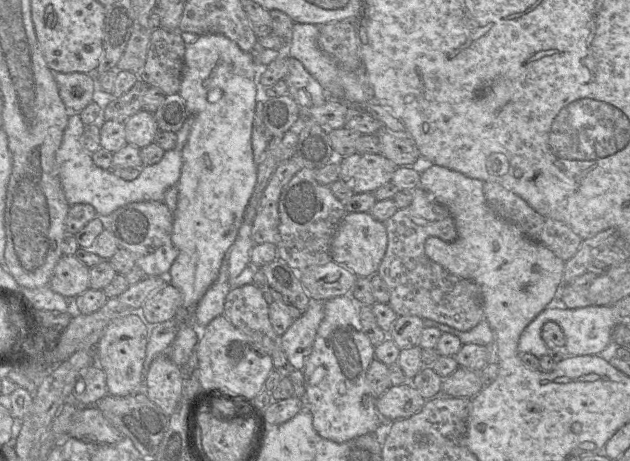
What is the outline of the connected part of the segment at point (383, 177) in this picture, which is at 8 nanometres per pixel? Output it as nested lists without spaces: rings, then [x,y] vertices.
[[[354,153],[340,159],[339,180],[345,181],[355,194],[374,192],[391,181],[398,166],[380,153]]]

